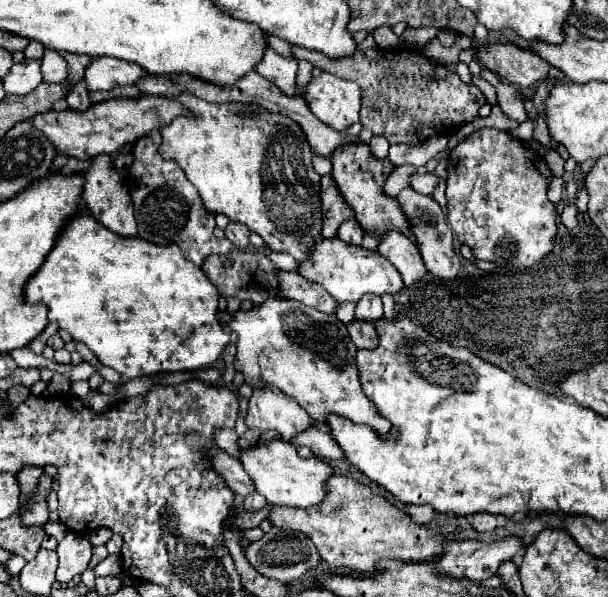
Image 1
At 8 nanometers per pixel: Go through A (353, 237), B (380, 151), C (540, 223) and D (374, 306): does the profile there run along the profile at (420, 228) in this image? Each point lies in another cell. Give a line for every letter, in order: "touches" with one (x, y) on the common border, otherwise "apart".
A: apart
B: apart
C: touches (449, 225)
D: apart

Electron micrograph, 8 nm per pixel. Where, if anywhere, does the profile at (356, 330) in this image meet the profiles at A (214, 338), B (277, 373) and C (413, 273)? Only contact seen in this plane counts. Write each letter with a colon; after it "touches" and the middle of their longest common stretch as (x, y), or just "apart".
A: apart
B: touches (350, 337)
C: apart

